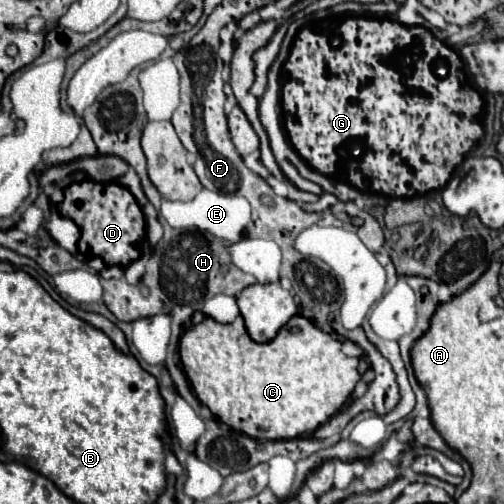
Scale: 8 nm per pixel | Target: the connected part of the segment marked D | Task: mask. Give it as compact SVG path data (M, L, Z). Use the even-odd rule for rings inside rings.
M81 181L63 191L63 203L59 203L59 215L75 221L81 231L79 253L87 259L101 257L105 265L125 267L141 257L139 243L145 239L145 219L135 197L117 183Z

